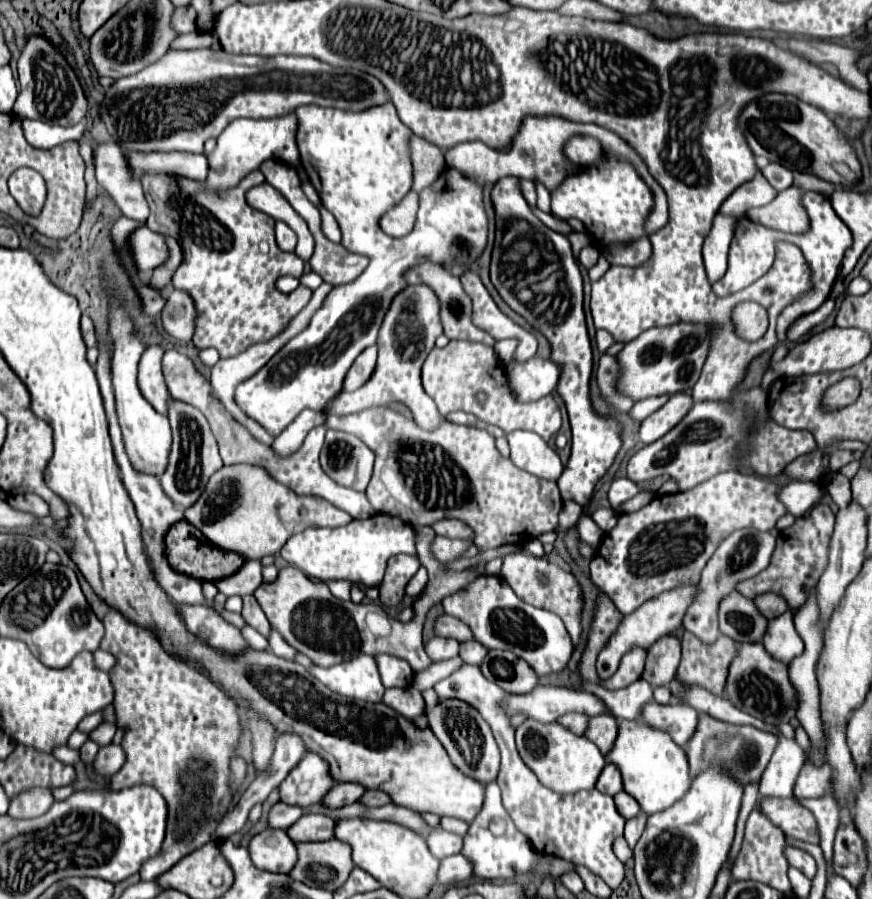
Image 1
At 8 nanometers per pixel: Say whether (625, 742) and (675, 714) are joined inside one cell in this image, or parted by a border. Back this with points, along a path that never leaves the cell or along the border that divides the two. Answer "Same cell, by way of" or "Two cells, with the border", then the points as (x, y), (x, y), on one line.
Two cells, with the border (640, 719), (656, 729), (666, 731), (674, 740), (674, 743), (684, 748)

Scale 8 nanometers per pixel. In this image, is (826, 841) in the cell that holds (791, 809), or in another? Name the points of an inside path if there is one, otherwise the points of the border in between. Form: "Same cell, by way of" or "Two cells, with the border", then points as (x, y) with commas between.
Two cells, with the border (796, 798), (796, 800), (801, 805), (806, 806), (814, 814), (819, 829), (819, 844)

